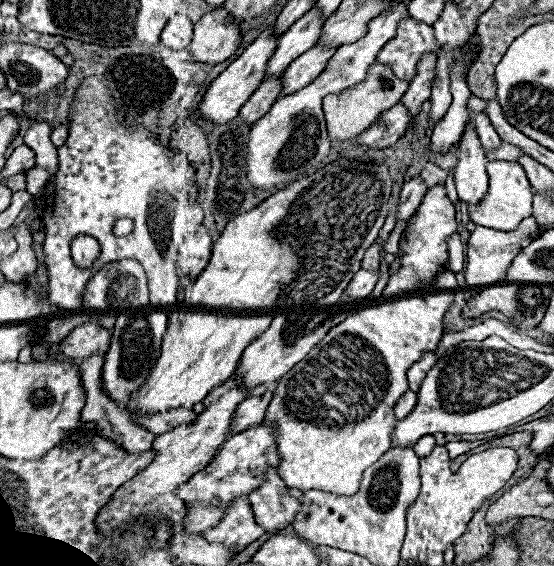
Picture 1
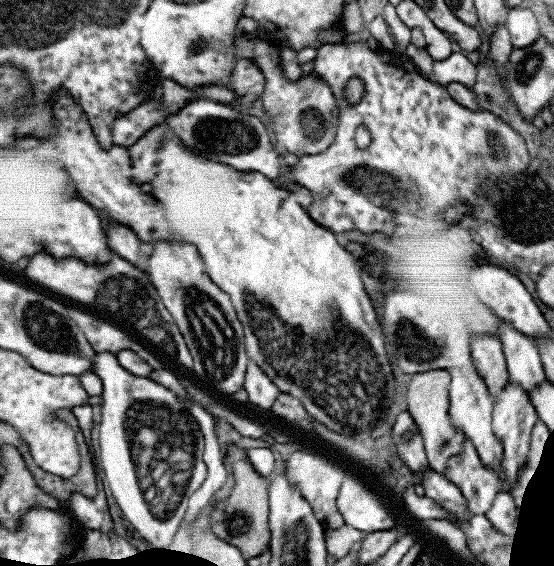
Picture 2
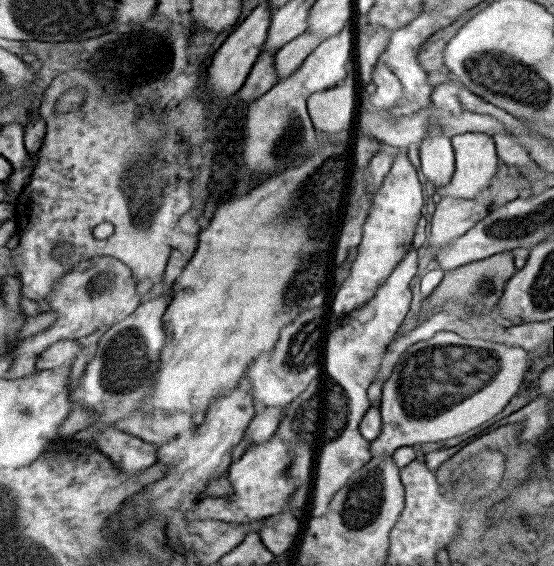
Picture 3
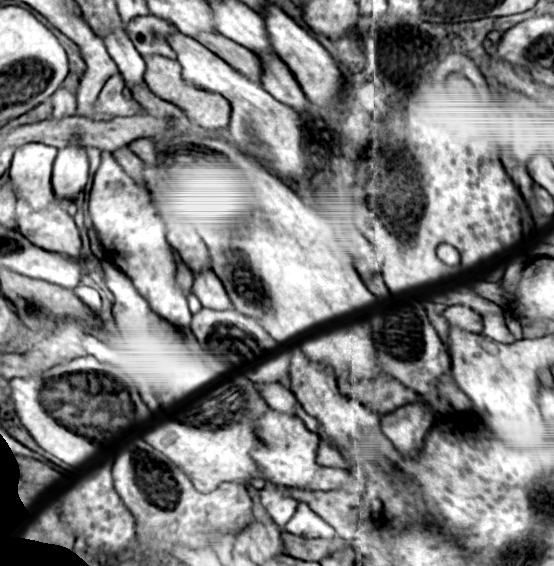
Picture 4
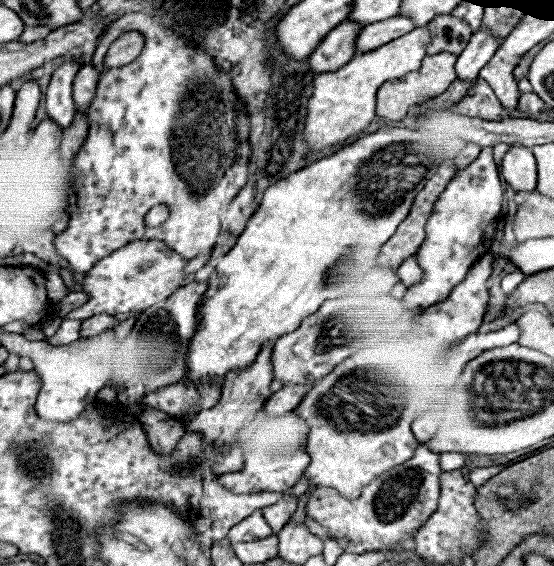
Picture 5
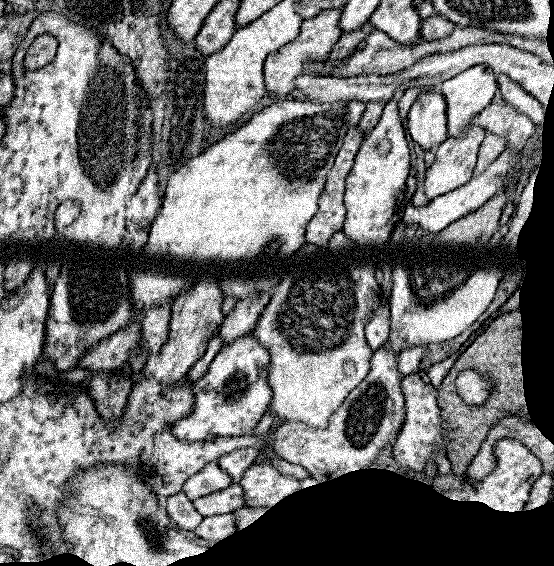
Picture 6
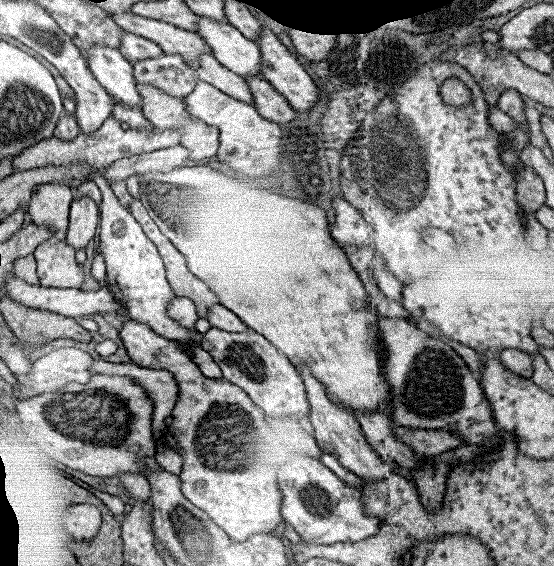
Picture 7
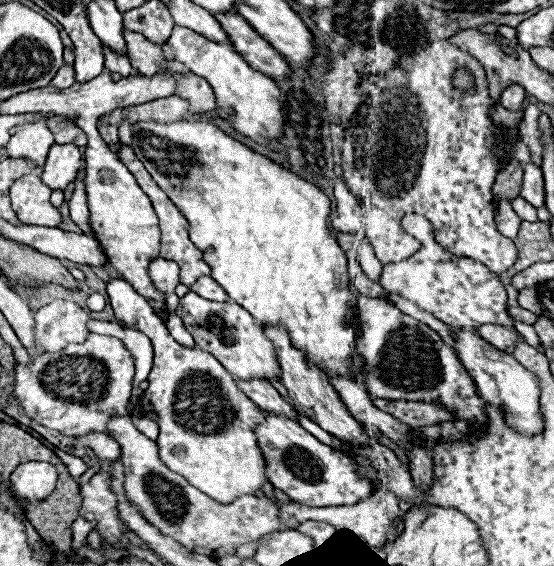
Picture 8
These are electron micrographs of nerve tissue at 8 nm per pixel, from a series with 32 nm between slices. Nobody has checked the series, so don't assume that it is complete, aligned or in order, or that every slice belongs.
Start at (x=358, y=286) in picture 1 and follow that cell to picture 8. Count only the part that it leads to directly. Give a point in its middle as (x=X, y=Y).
(x=210, y=290)

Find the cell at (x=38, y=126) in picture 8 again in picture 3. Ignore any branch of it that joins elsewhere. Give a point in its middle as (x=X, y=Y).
(x=476, y=163)

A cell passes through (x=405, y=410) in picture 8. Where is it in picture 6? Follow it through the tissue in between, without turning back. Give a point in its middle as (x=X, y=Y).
(x=114, y=354)

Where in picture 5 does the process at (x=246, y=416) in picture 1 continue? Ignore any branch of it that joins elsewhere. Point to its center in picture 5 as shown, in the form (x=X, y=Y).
(x=289, y=398)

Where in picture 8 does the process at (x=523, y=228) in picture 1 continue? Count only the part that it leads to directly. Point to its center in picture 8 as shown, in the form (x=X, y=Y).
(x=28, y=199)

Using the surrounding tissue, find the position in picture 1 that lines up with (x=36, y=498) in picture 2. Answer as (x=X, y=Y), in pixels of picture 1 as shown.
(x=540, y=479)

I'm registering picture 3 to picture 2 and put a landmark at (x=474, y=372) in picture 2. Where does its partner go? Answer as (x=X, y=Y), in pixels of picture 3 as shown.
(x=302, y=71)

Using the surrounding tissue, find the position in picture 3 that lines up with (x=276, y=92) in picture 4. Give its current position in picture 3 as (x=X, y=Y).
(x=267, y=84)

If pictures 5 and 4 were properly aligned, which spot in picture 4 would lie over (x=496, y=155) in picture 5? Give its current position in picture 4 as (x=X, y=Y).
(x=95, y=159)

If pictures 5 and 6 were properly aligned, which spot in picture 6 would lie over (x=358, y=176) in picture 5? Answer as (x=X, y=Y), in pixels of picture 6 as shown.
(x=265, y=156)

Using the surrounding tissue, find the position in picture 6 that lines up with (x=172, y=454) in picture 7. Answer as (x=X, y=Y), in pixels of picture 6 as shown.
(x=375, y=321)

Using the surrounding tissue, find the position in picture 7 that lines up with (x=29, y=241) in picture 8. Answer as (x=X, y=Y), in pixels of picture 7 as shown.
(x=46, y=301)

